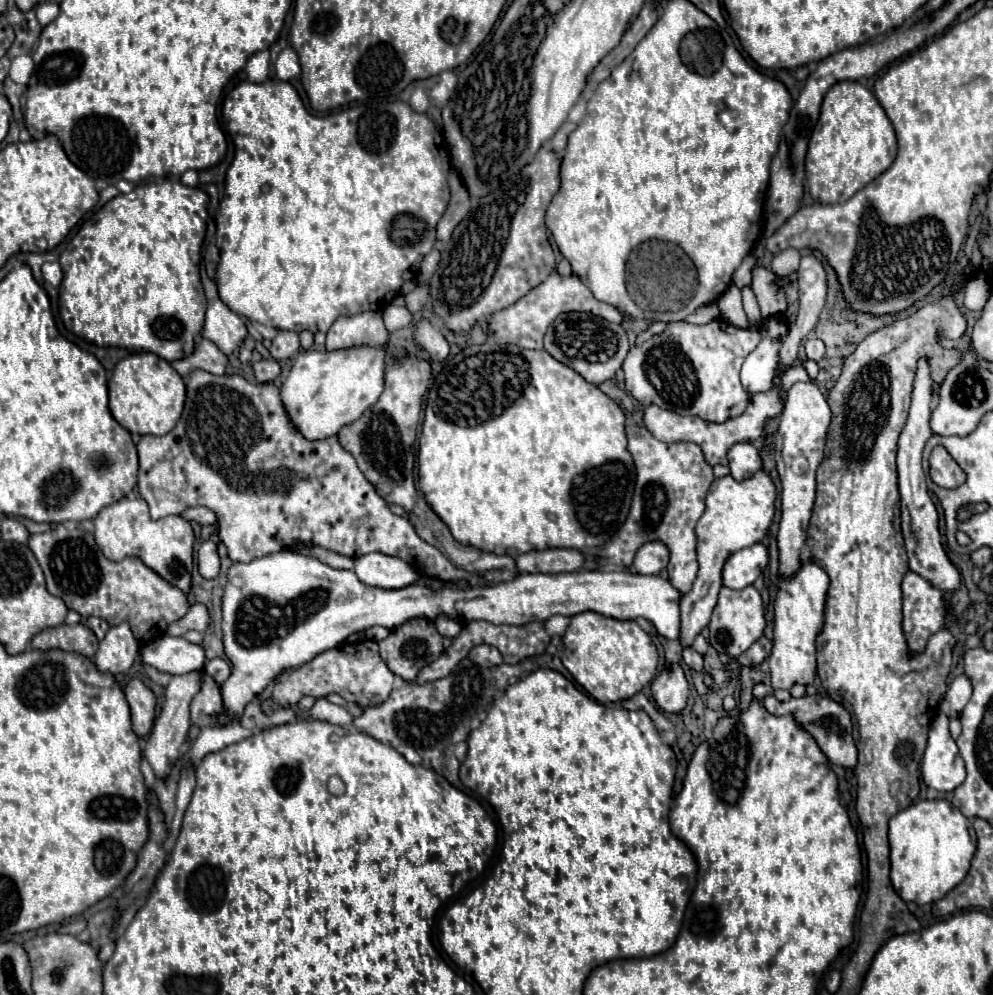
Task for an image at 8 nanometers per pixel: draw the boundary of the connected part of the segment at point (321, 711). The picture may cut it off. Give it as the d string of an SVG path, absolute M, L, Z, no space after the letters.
M318 699L316 705L308 711L302 713L306 719L322 719L322 721L330 721L334 725L352 725L354 717L340 705L328 703L326 699Z

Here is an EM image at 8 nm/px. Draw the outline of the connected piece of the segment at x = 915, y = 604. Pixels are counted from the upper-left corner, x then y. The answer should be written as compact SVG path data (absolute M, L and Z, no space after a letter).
M908 571L902 579L902 631L908 643L908 649L912 655L920 655L926 649L928 639L946 627L946 591L940 591L932 583L928 583L924 577L916 575L914 571Z

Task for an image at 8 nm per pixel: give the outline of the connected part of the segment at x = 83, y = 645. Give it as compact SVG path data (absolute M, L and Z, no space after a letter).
M82 623L76 625L58 625L58 627L50 627L40 631L34 639L32 639L32 647L46 651L46 649L64 649L64 651L74 651L86 657L92 657L96 653L98 647L98 639L92 633L92 629L88 629Z

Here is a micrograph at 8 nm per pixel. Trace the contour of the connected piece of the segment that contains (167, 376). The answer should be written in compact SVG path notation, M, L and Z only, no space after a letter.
M134 353L118 361L114 367L114 375L108 383L110 391L110 411L114 419L138 435L166 435L174 429L182 415L186 385L176 369L158 355L152 353Z

